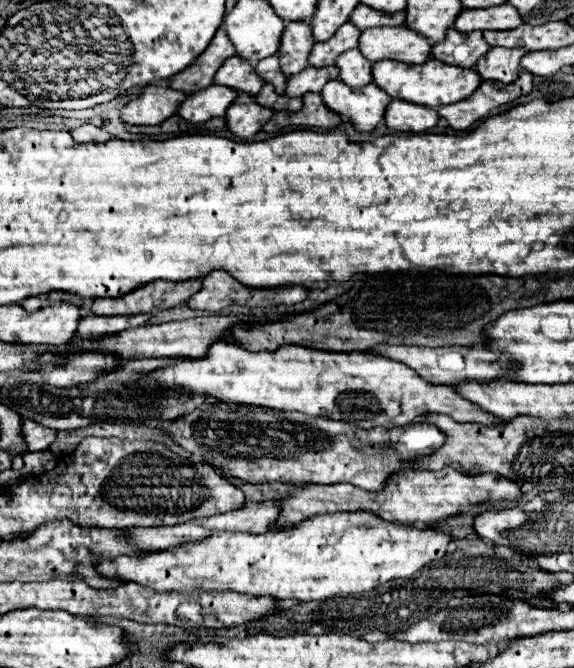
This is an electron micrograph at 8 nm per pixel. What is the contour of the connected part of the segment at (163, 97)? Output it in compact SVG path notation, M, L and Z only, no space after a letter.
M146 86L138 98L130 100L120 110L120 120L124 124L136 124L136 126L162 124L166 118L176 114L184 98L186 98L184 92L178 92L172 88Z

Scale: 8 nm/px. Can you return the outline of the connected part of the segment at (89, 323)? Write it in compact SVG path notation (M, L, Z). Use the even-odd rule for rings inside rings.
M88 314L84 318L80 318L76 336L82 340L100 340L104 336L114 336L120 334L122 330L130 328L130 316L128 318L120 318L120 316L96 316L96 314Z

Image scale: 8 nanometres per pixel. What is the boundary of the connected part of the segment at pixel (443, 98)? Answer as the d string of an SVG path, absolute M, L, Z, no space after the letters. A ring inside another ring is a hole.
M434 58L426 60L424 64L416 64L416 66L404 66L400 62L380 60L372 66L372 82L380 86L390 98L406 100L412 104L428 106L428 108L438 108L444 104L460 102L468 98L470 94L474 94L476 86L480 86L480 76L476 74L476 70L444 64Z

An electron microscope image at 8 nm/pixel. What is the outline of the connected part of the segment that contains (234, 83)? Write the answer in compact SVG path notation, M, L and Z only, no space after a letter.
M236 56L228 58L218 68L218 72L214 76L214 84L228 86L228 88L234 88L236 92L244 92L250 96L256 96L260 92L260 88L264 86L264 82L260 82L260 76L254 74L254 68Z

